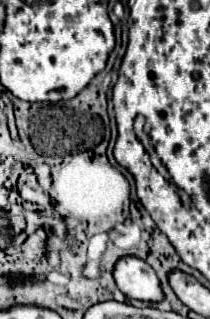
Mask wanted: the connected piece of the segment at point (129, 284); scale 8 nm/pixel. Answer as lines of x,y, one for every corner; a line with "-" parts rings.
124,256
114,264
112,276
118,288
134,300
158,302
164,298
154,270
136,256

